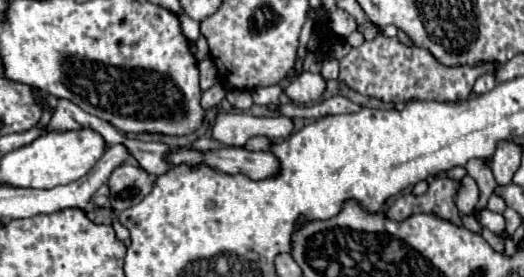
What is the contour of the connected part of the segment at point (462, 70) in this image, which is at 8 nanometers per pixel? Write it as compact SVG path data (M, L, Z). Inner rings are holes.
M378 35L374 41L364 41L360 47L352 47L348 55L340 59L340 81L350 89L376 97L384 103L400 101L464 101L472 95L474 81L488 71L496 71L498 63L484 63L478 67L444 67L426 49L406 47L398 39Z

